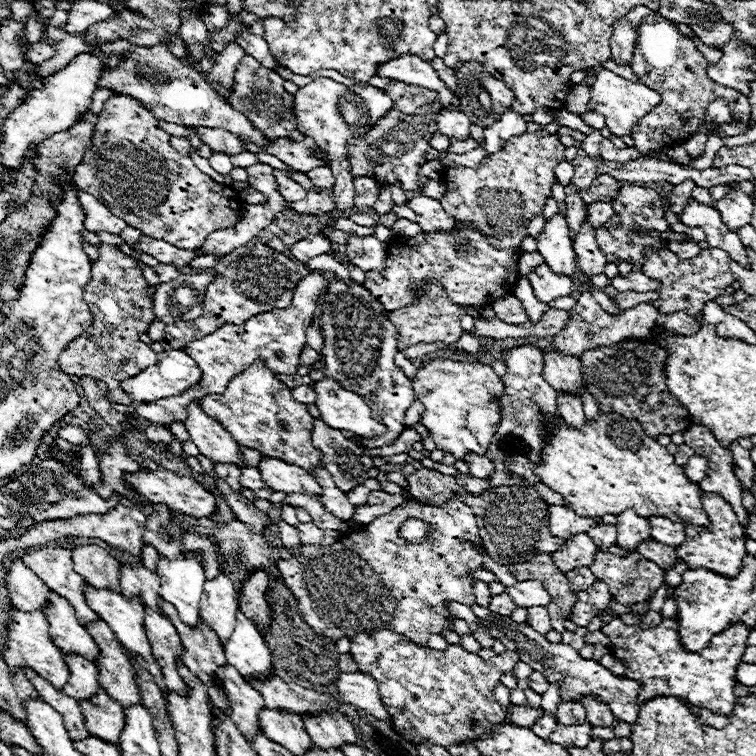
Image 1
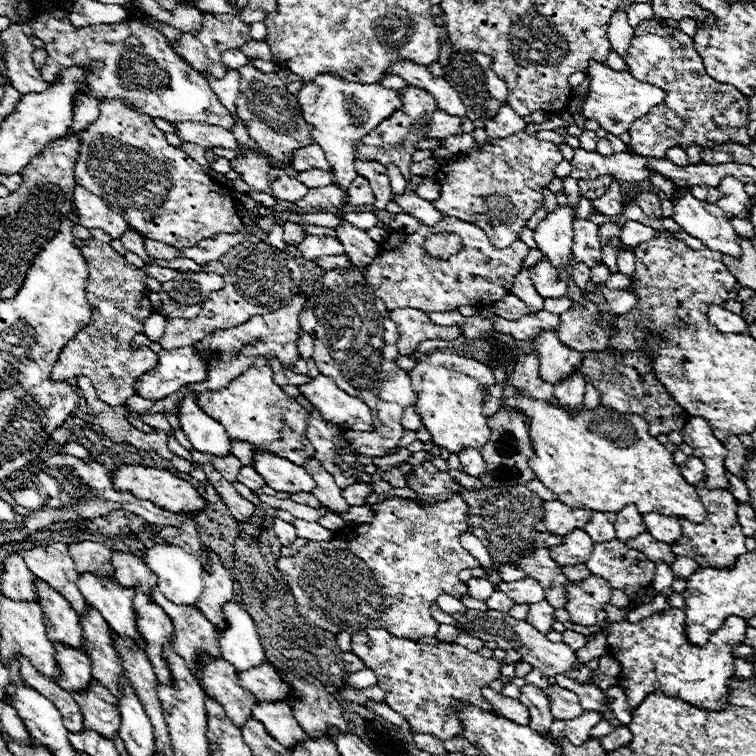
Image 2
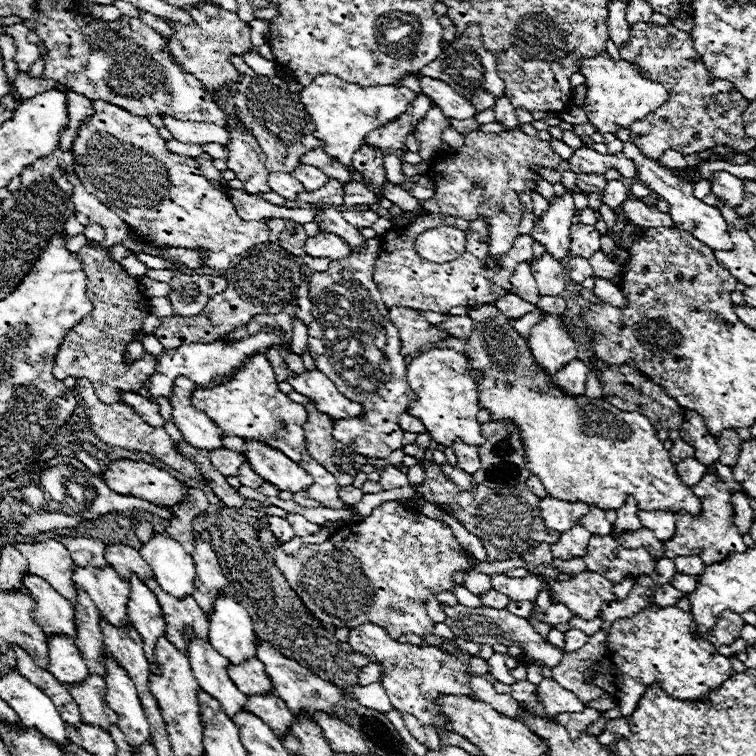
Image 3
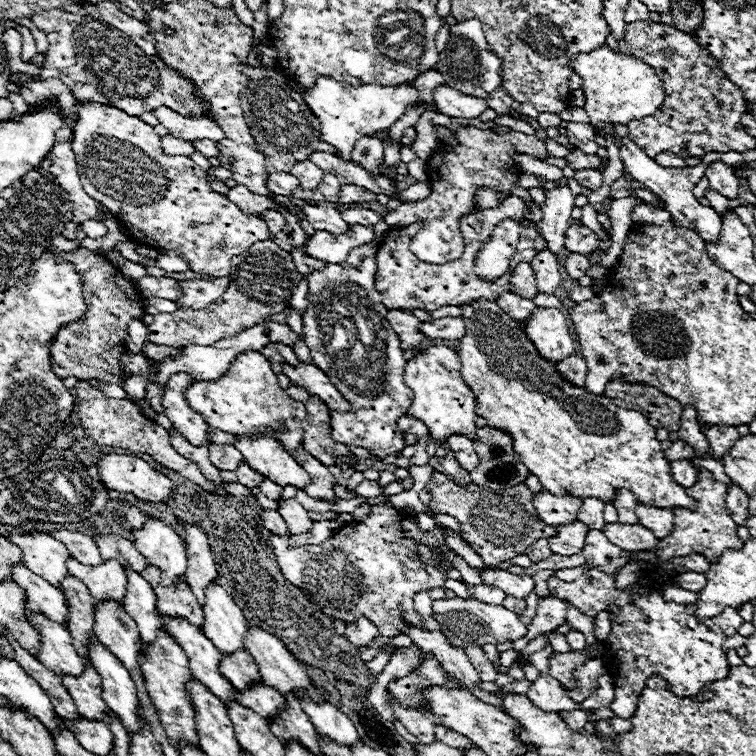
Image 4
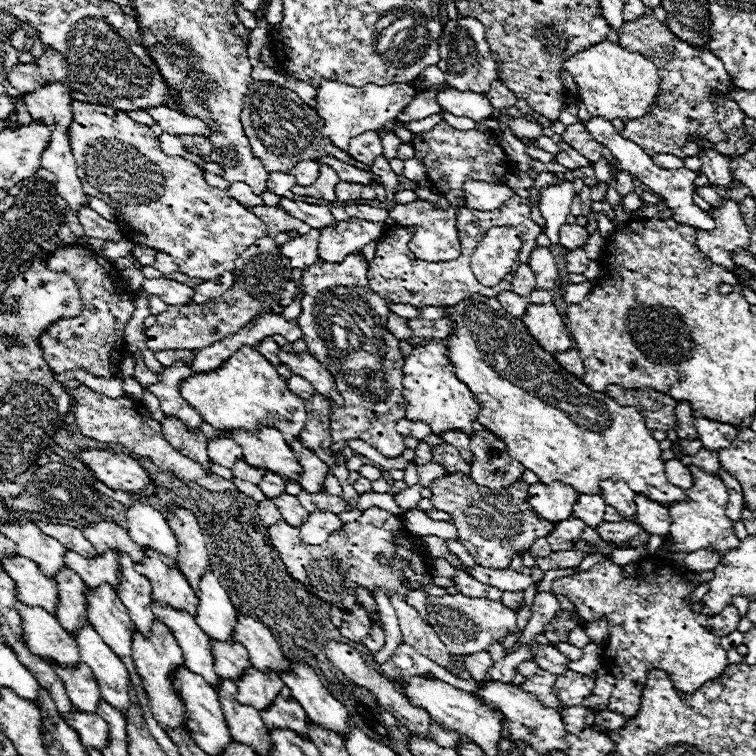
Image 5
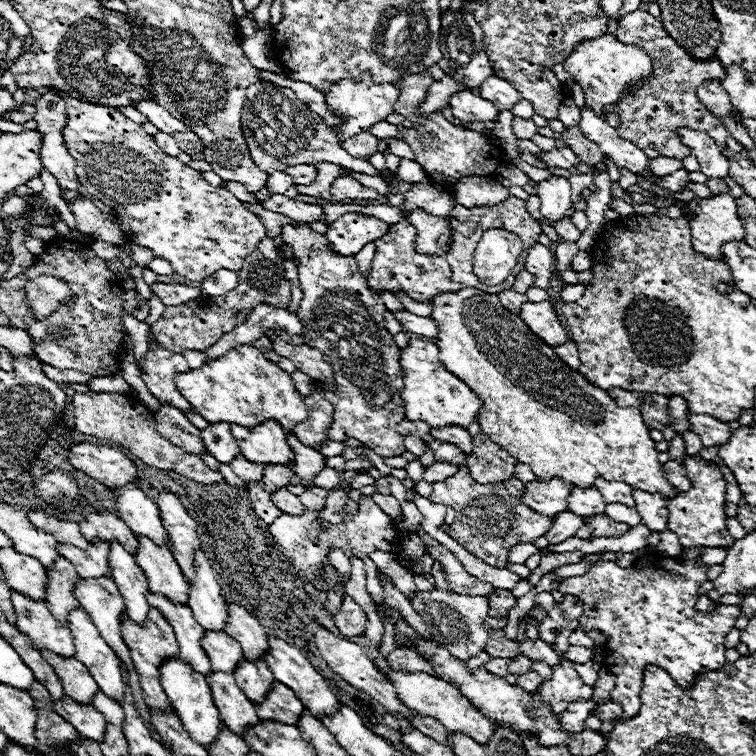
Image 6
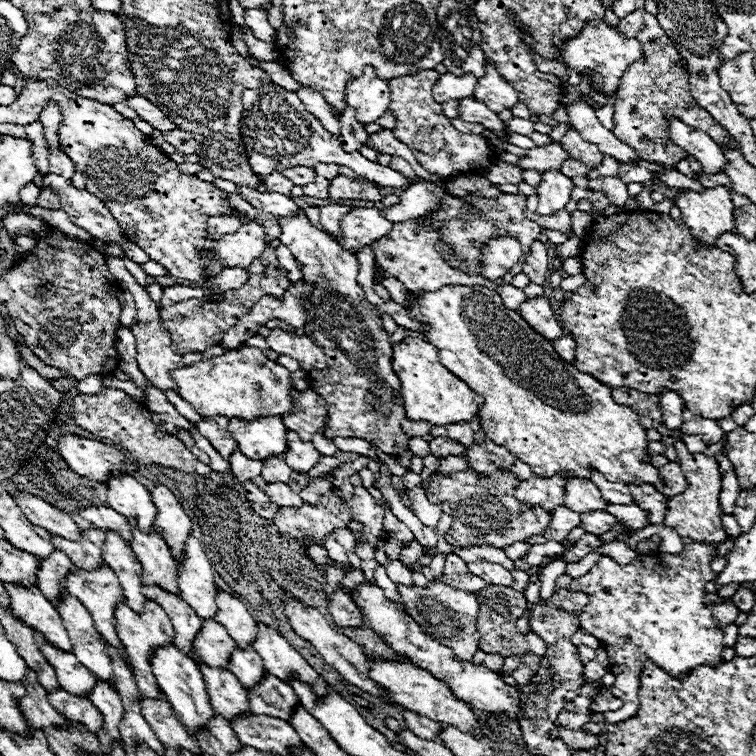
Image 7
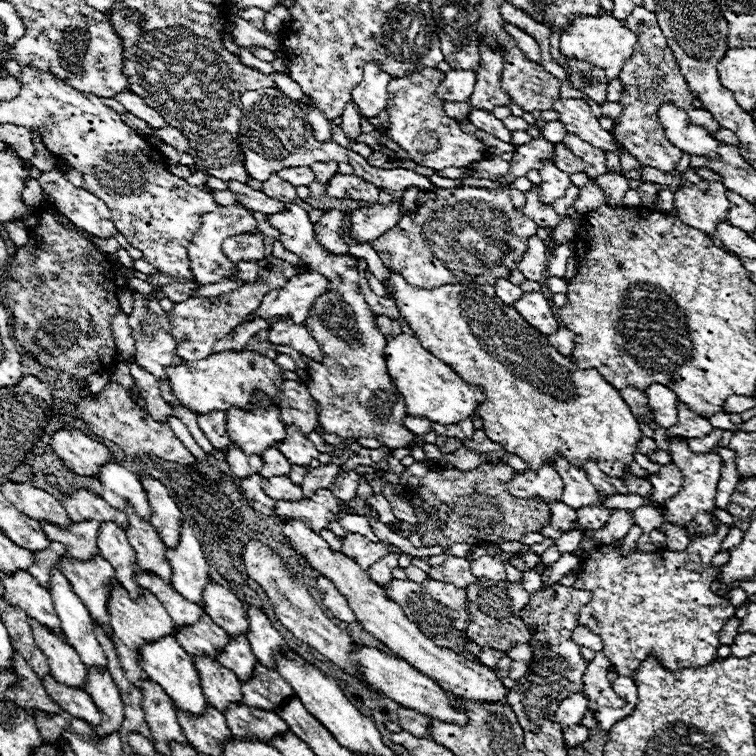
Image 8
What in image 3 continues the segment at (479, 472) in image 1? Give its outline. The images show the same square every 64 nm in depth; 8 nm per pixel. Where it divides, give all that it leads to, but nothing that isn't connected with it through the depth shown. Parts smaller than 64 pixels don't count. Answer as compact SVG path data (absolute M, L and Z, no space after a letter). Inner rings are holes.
M456 440L454 452L456 452L456 458L458 458L458 466L464 472L474 474L474 472L480 470L480 456L478 456L478 448L476 446L468 446L462 440Z

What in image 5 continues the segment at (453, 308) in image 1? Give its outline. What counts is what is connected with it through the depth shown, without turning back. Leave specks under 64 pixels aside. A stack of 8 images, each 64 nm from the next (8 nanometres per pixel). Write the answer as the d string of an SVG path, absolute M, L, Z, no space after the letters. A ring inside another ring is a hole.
M390 312L387 317L386 328L398 338L398 340L410 340L414 334L412 334L412 330L408 328L408 324L406 324L406 320L402 318L402 316L398 316L398 314L394 314L394 312Z

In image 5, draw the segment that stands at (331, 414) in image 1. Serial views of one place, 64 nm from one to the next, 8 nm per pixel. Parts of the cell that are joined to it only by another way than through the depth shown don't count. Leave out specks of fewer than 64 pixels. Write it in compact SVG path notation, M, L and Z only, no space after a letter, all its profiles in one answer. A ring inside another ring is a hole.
M280 350L278 356L280 356L280 362L284 366L288 366L288 370L292 374L298 374L304 380L308 380L314 386L314 390L320 392L324 398L332 400L336 406L344 404L340 392L336 390L334 378L330 376L330 372L326 372L322 368L322 364L314 356L310 356L310 354L286 354L284 350Z

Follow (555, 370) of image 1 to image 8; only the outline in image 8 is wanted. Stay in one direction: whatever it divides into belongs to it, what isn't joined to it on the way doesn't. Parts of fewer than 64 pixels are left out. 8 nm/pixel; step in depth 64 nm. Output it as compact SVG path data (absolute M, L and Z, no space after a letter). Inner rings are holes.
M540 292L524 294L518 302L514 302L514 308L520 312L520 316L524 316L524 320L528 320L528 324L540 328L540 332L544 332L546 336L556 332L560 326L552 314L546 296Z

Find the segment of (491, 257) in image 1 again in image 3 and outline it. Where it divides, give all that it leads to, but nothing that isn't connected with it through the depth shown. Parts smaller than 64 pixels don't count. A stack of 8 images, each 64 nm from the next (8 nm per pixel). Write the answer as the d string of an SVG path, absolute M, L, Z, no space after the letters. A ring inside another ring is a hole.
M454 218L452 224L460 228L466 236L466 250L460 258L436 264L420 258L414 246L414 238L406 236L400 228L392 228L384 234L380 242L380 254L376 258L374 284L380 290L380 296L388 308L412 308L420 312L448 312L454 306L476 306L476 304L494 304L500 296L510 292L510 276L514 274L520 262L532 260L532 238L524 236L522 258L518 258L518 250L508 252L508 260L500 260L500 268L488 268L488 222L484 220L462 220Z

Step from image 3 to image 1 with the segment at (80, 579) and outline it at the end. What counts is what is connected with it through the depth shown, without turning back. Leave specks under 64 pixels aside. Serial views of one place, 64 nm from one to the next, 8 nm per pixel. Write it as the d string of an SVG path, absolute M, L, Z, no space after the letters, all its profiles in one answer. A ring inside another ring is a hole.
M88 586L88 590L86 590L86 600L88 600L90 608L98 614L98 618L104 620L104 622L112 628L112 632L116 634L116 638L118 638L118 642L122 644L122 648L124 648L128 654L132 654L132 656L140 656L140 658L148 664L148 672L152 672L152 676L154 676L156 684L160 686L160 690L162 690L162 692L168 692L168 688L166 688L166 684L164 684L164 680L162 680L160 666L158 666L158 662L156 662L154 656L152 656L150 644L148 644L146 632L144 632L144 610L142 610L142 606L136 604L136 600L134 600L134 602L132 602L132 600L126 600L122 594L108 592L108 590L96 590L96 588L92 588L92 586Z

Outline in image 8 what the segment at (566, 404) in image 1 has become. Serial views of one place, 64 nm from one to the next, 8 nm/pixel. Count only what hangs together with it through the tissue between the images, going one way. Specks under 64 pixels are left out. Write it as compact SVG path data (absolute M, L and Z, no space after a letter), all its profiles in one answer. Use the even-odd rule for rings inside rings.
M560 326L558 332L554 332L552 336L548 336L548 342L558 350L562 352L562 356L572 356L572 344L574 344L574 332L570 332L568 328Z

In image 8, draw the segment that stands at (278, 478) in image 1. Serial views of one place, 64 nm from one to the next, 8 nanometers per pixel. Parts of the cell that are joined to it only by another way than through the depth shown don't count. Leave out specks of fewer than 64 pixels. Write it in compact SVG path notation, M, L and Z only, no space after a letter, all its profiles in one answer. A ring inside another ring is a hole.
M256 392L256 406L250 412L230 408L226 412L226 430L230 440L248 456L262 456L264 450L276 448L284 440L284 424L280 422L280 410L266 406L268 400L262 392Z

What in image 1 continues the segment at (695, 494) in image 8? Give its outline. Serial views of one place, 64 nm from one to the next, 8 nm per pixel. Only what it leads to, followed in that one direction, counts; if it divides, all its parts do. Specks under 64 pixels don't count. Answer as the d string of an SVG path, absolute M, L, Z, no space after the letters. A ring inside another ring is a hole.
M702 492L702 500L704 500L704 510L708 512L708 518L710 518L710 526L696 528L696 526L688 524L684 544L680 544L676 548L678 558L684 560L690 568L706 568L706 570L712 570L712 572L728 576L728 578L738 576L738 572L742 568L742 558L746 556L742 526L738 524L738 518L734 514L732 506L722 496Z

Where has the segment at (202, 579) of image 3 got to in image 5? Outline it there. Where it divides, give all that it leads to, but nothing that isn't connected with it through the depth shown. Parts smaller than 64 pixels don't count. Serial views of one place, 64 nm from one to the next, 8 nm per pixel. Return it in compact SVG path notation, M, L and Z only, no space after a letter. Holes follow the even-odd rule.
M170 508L168 524L172 532L176 534L176 540L180 544L180 572L184 572L184 578L188 584L192 584L192 590L196 596L200 594L200 580L204 572L210 568L210 558L206 550L204 534L196 522L196 518L184 510L184 508Z

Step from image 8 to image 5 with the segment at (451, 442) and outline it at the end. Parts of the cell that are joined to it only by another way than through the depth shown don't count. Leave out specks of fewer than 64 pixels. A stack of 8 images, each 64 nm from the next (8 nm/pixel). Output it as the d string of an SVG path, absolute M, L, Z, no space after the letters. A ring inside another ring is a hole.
M442 444L436 446L432 452L432 462L440 464L446 468L448 474L462 474L462 476L470 476L470 466L460 458L460 454L456 452L456 448L452 448L450 444Z

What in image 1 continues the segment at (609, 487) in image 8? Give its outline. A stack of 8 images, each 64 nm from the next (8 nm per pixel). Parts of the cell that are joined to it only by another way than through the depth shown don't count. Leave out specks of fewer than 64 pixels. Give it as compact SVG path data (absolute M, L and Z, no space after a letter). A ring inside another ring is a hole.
M626 510L618 516L616 530L618 530L618 546L628 552L636 552L638 544L650 540L648 520L638 516L634 510Z

